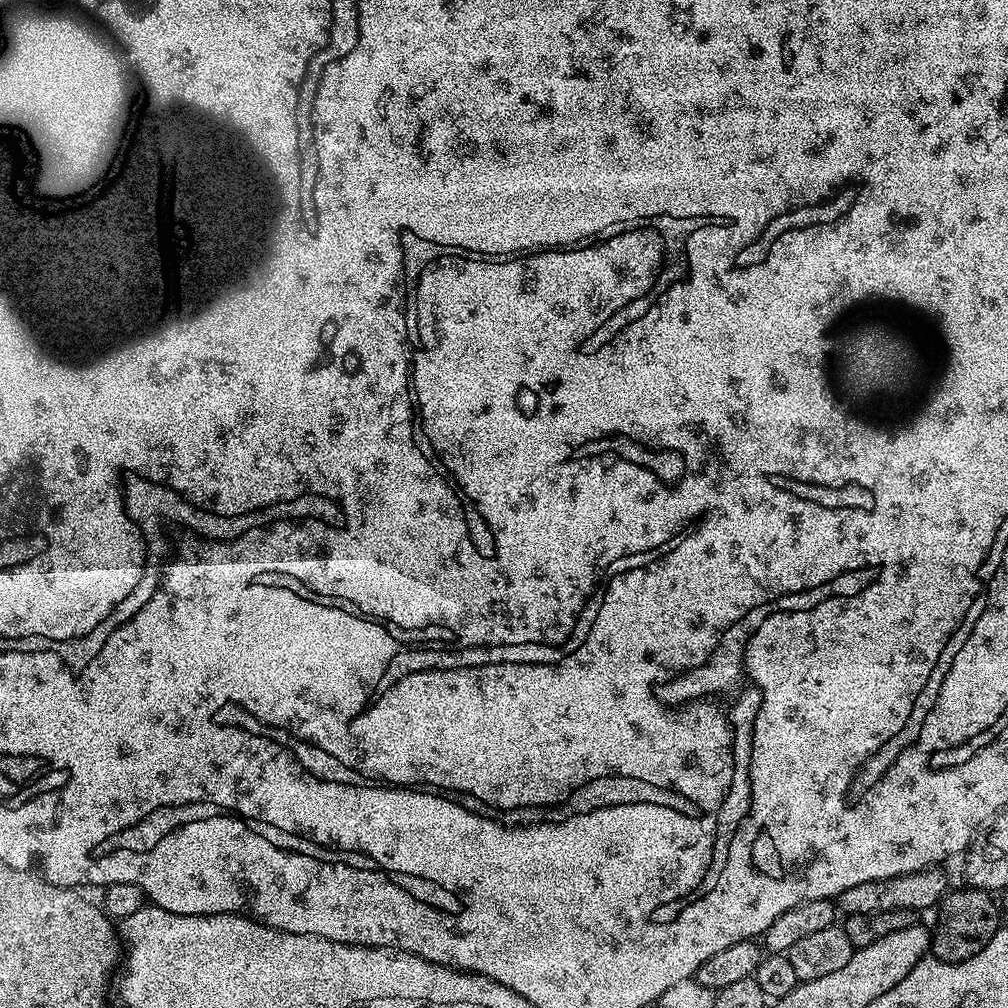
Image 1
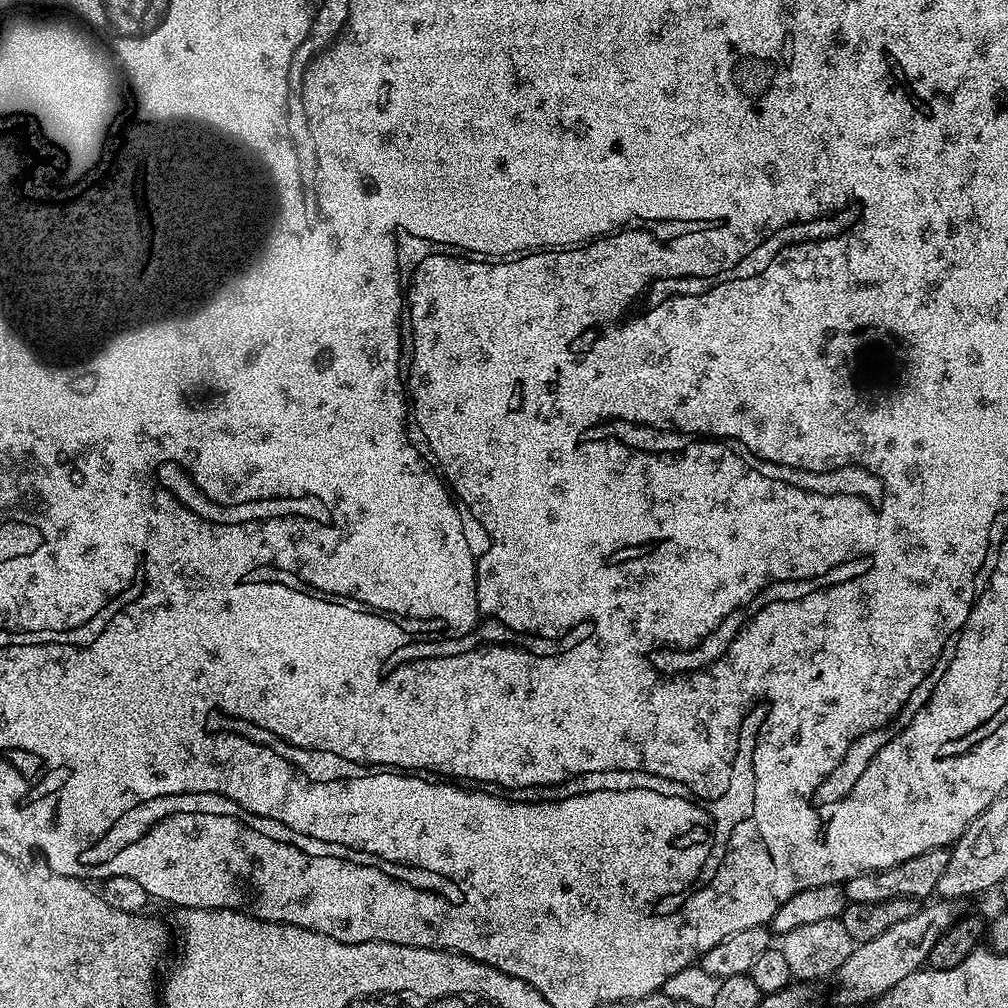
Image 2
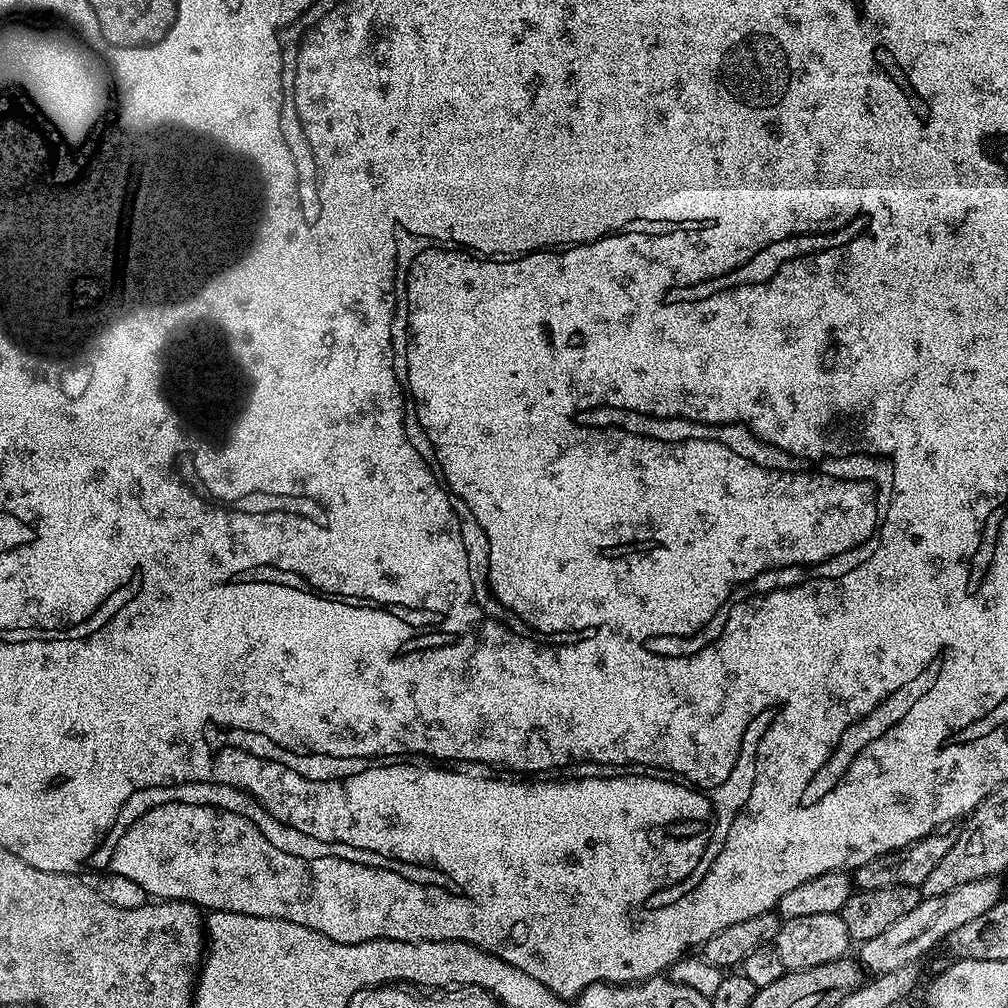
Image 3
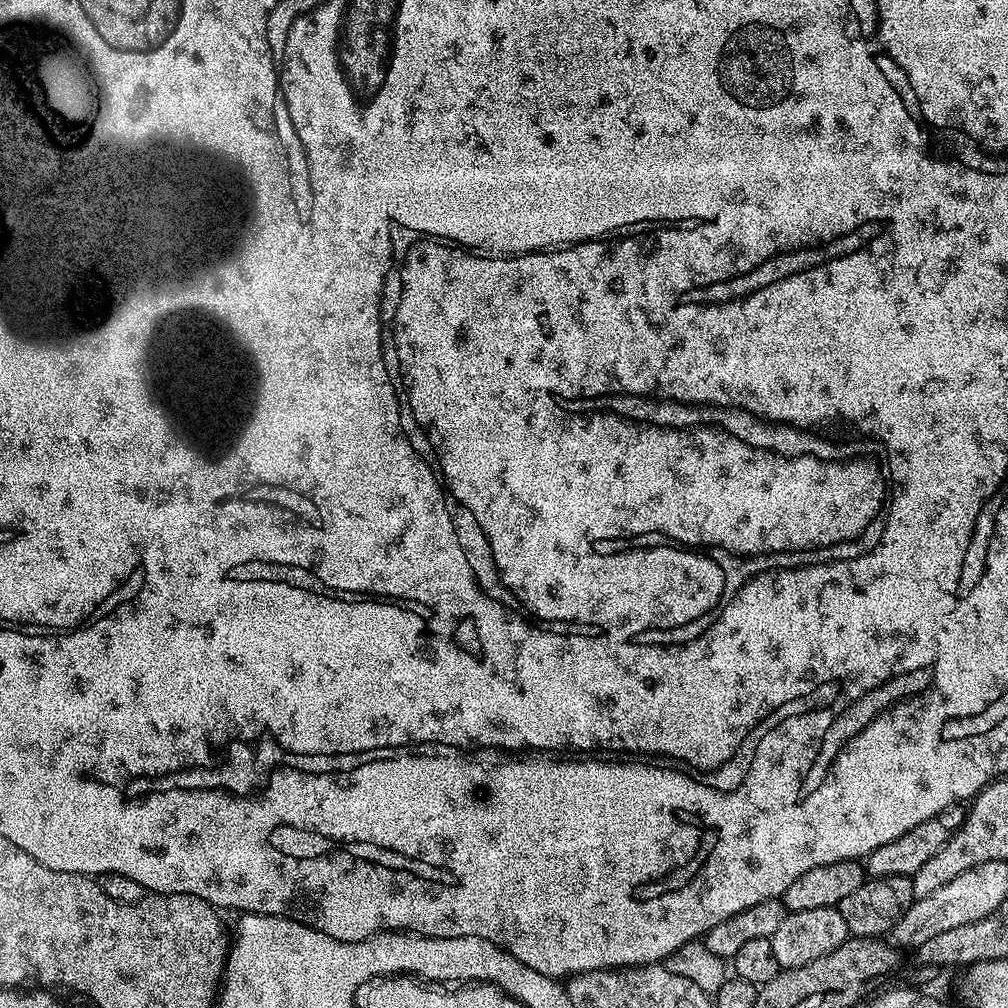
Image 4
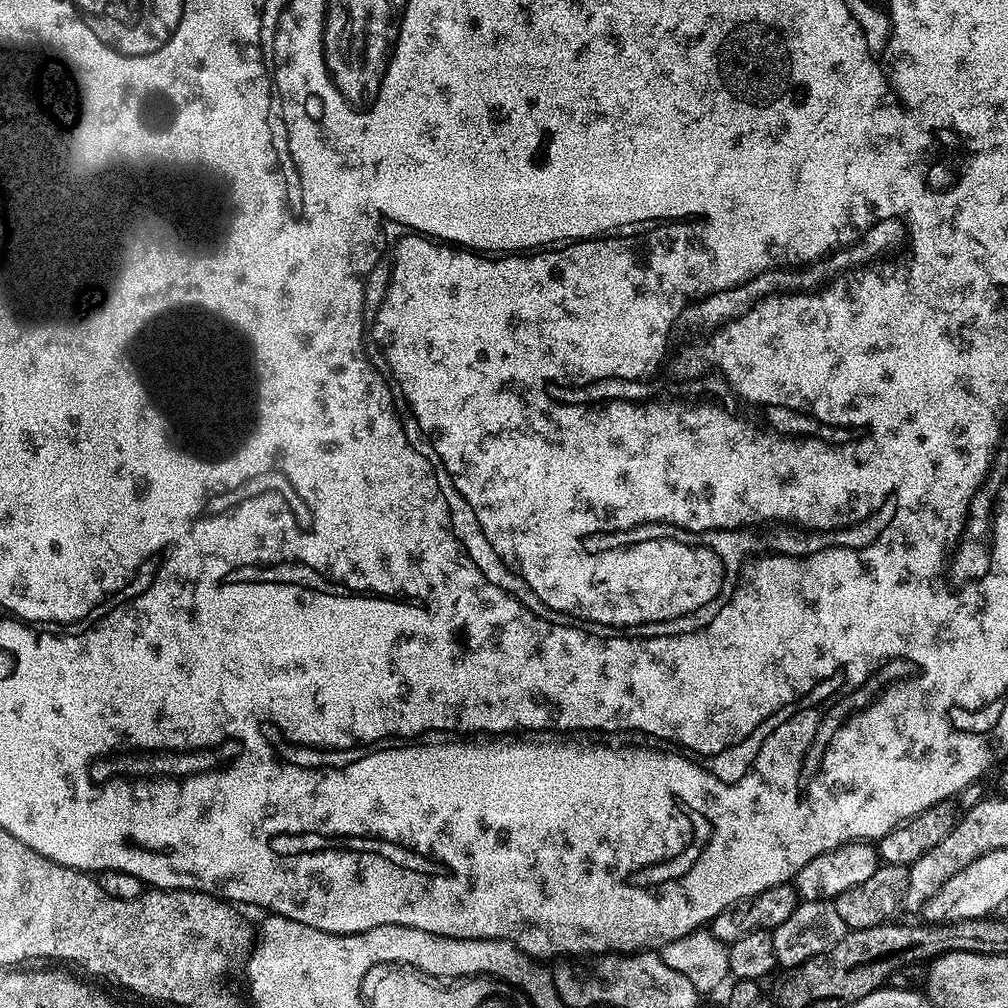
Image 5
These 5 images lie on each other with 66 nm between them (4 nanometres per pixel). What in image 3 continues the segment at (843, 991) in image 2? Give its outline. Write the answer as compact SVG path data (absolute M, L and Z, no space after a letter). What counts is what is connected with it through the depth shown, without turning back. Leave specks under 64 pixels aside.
M987 876L974 882L966 882L966 886L958 886L954 890L950 890L950 894L921 899L920 904L914 906L914 910L910 910L910 914L898 918L898 922L894 922L894 926L890 926L890 930L878 934L878 938L870 938L859 945L859 963L869 973L881 974L915 965L915 960L922 959L921 961L923 961L933 951L931 948L935 944L943 945L950 933L958 930L958 926L986 914L986 910L990 910L990 906L994 906L1002 899L1000 882L999 879Z

